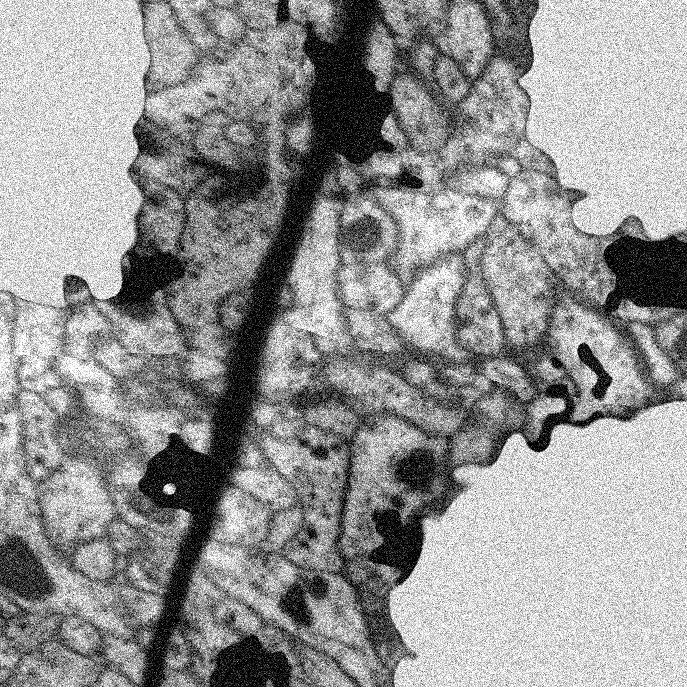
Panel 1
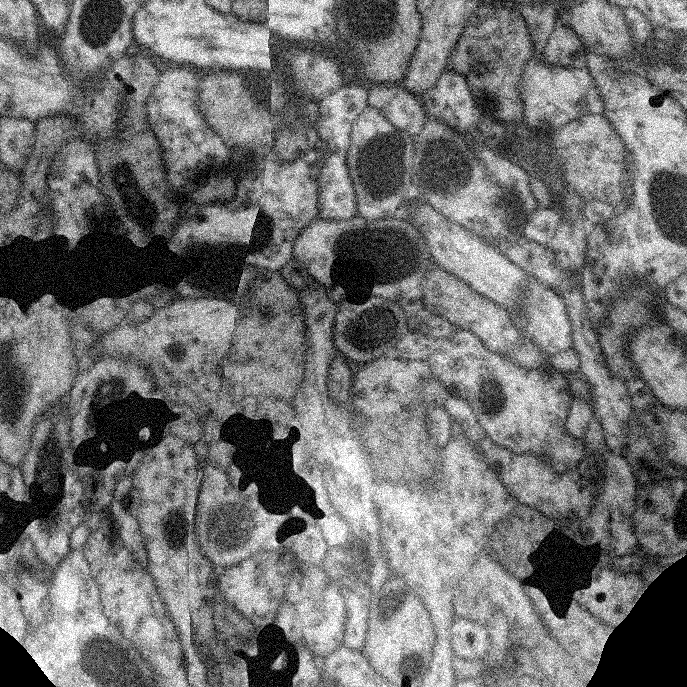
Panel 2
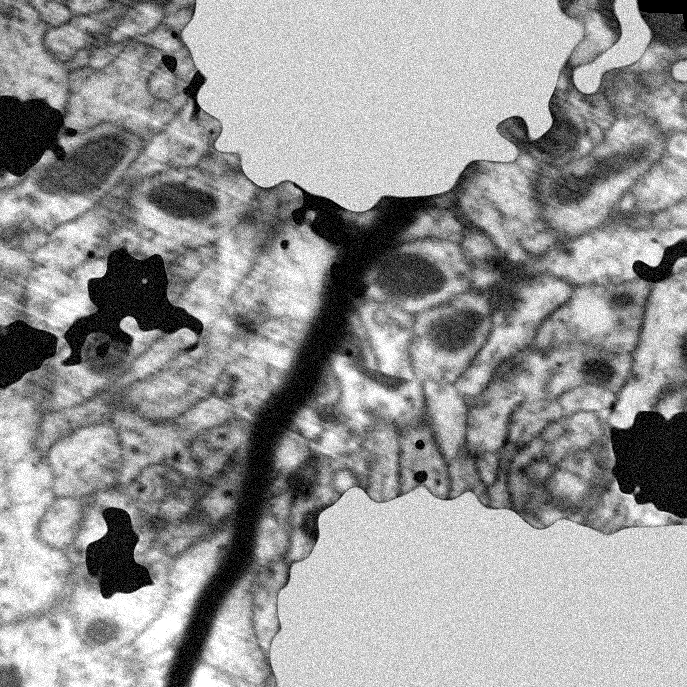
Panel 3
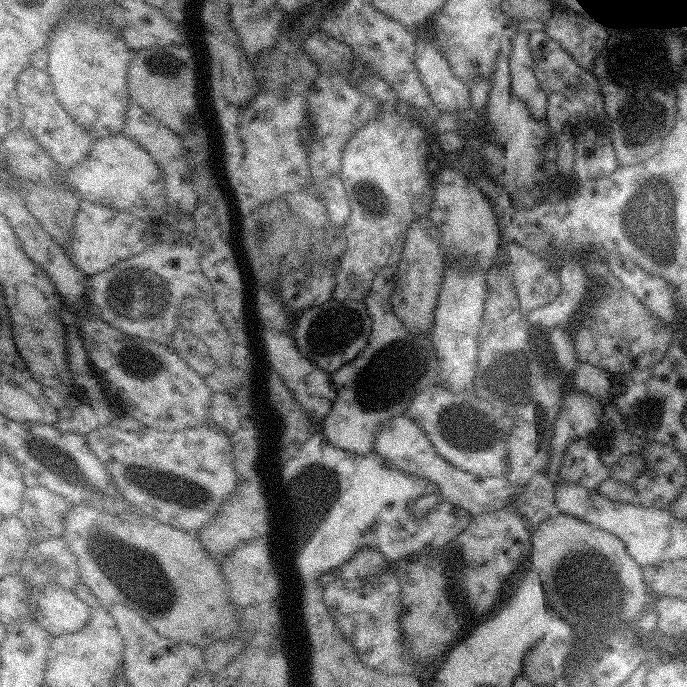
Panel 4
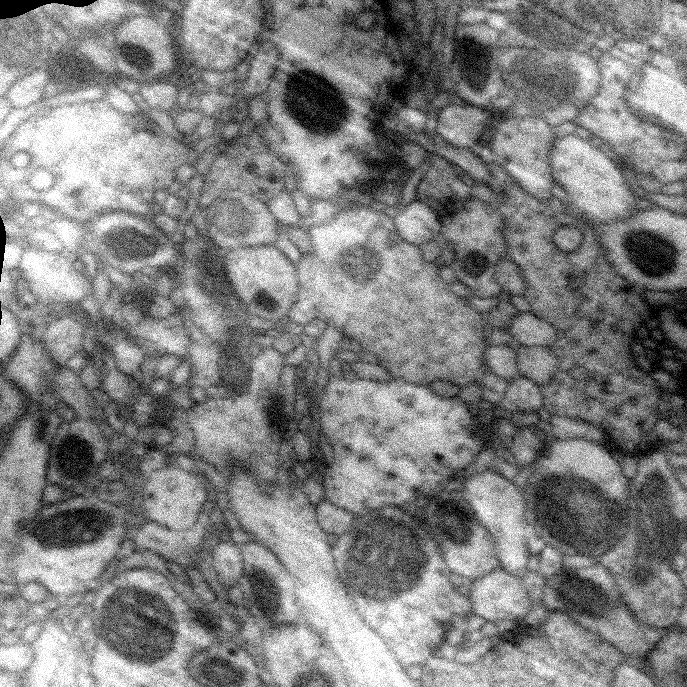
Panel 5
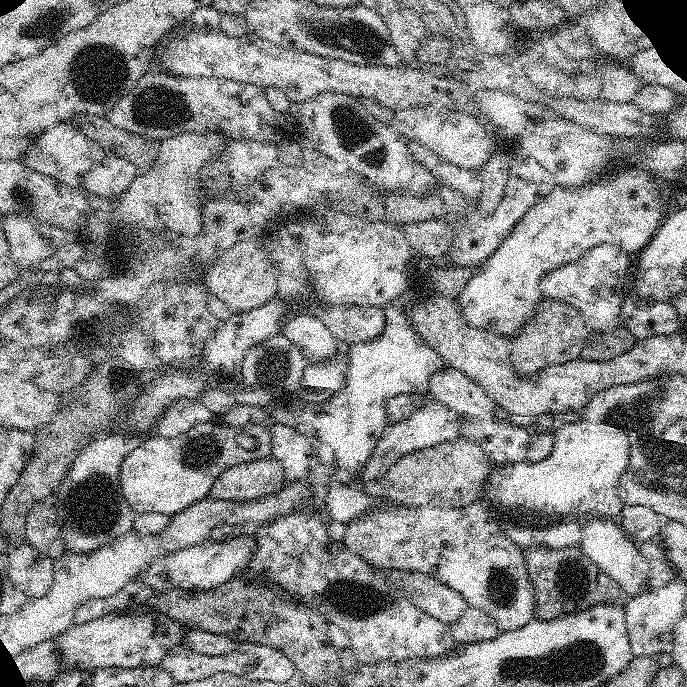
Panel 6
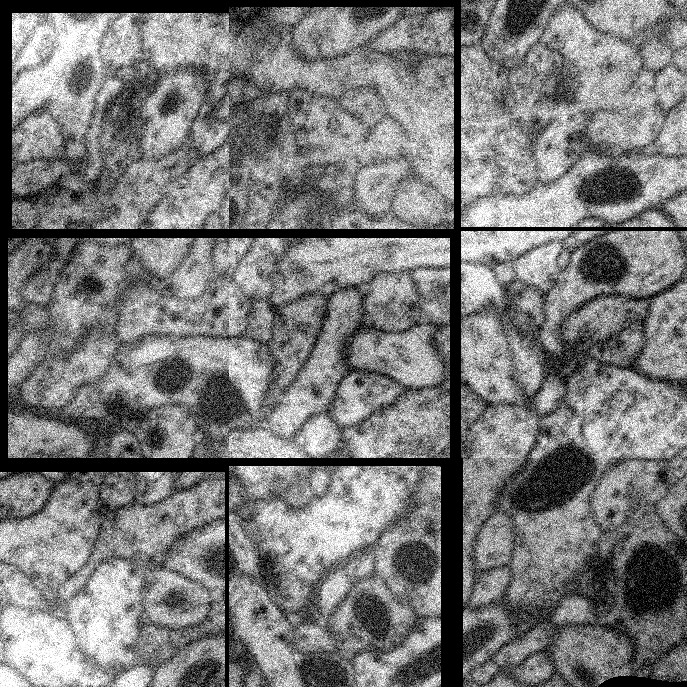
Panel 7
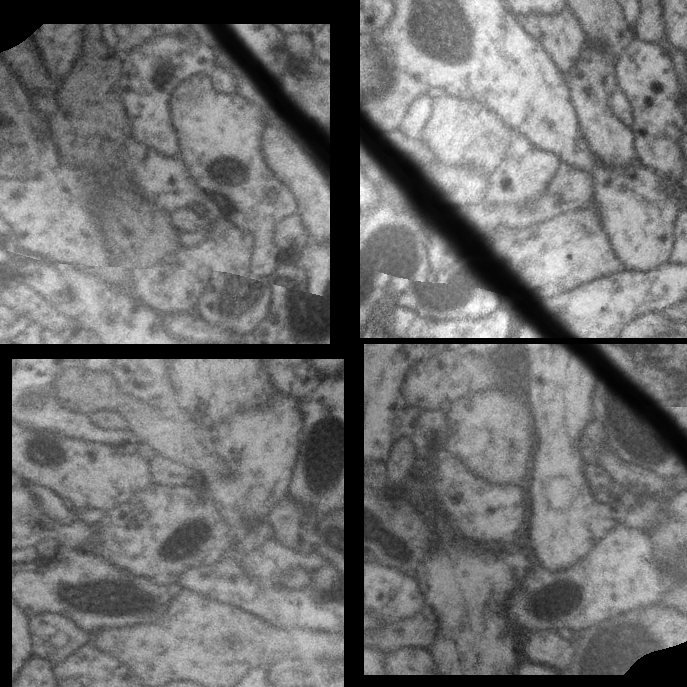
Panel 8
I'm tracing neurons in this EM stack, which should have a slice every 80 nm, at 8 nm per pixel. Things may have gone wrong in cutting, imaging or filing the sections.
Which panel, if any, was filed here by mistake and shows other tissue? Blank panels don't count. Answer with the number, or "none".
5

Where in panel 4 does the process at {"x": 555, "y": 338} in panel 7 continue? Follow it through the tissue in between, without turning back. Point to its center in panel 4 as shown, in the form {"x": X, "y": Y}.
{"x": 389, "y": 166}

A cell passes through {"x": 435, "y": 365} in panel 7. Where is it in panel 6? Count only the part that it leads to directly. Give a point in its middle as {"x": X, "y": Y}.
{"x": 399, "y": 361}

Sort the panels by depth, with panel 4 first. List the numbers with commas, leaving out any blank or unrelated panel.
4, 2, 8, 3, 6, 1, 7

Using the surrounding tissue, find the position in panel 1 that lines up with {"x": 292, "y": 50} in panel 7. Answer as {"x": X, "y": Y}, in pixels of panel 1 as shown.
{"x": 125, "y": 371}

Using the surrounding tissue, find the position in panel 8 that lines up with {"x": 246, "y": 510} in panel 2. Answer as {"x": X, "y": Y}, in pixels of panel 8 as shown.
{"x": 50, "y": 386}

